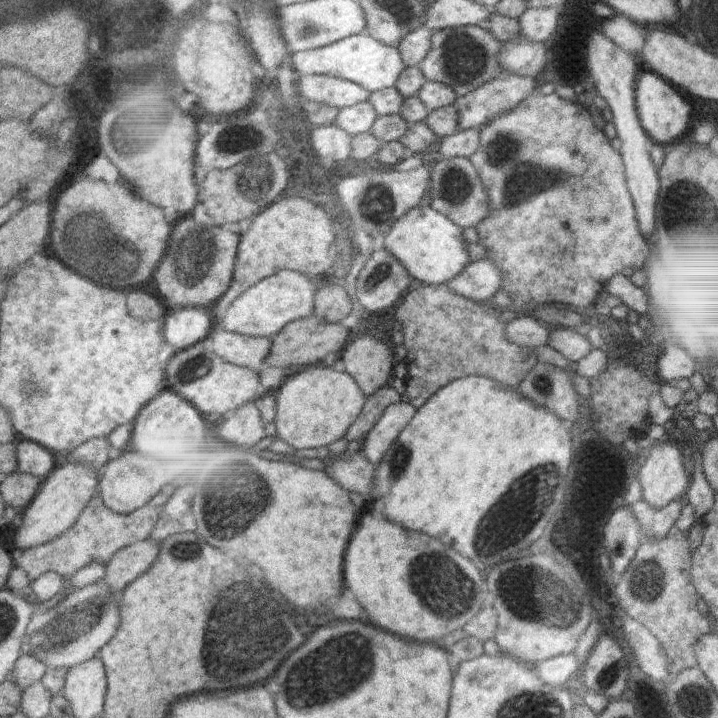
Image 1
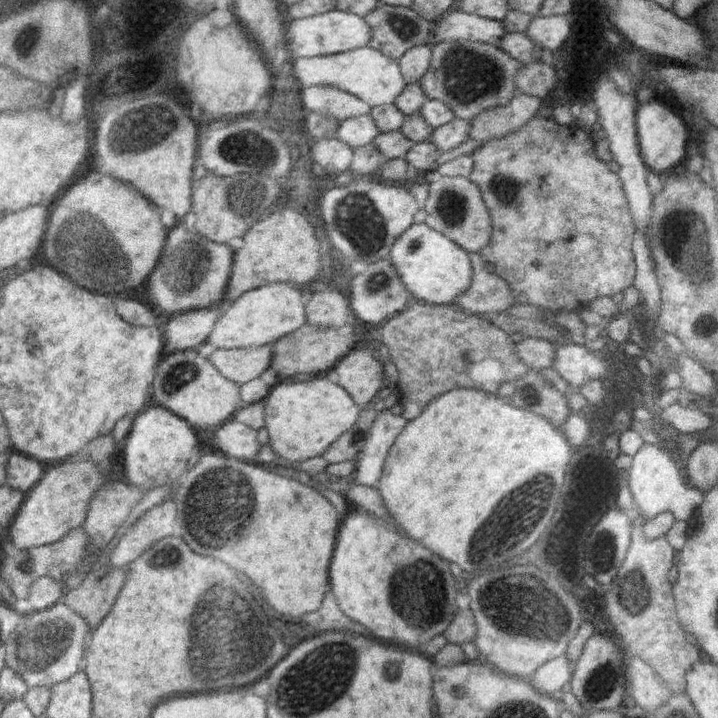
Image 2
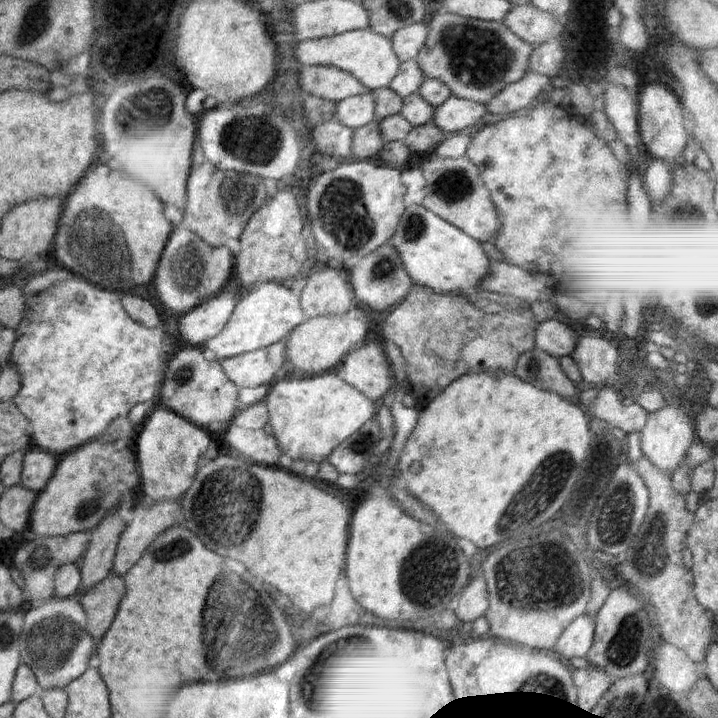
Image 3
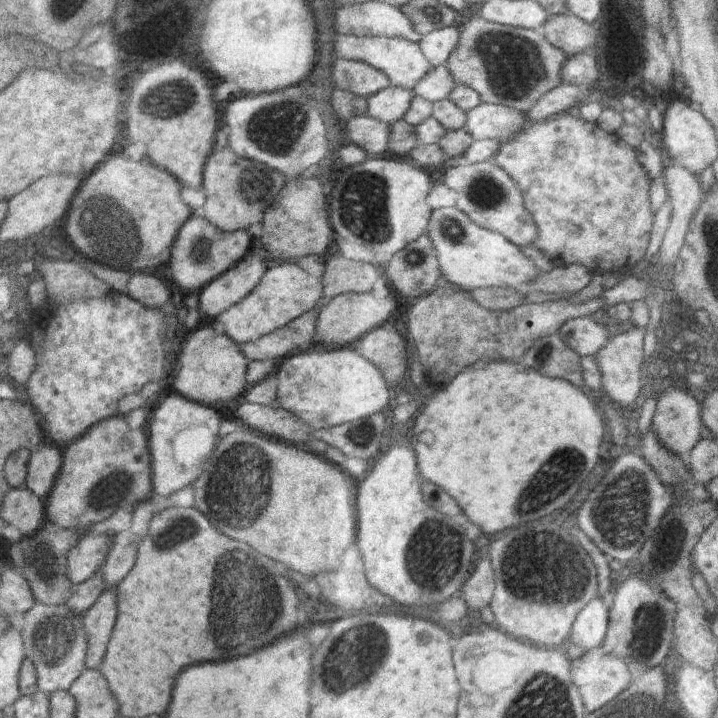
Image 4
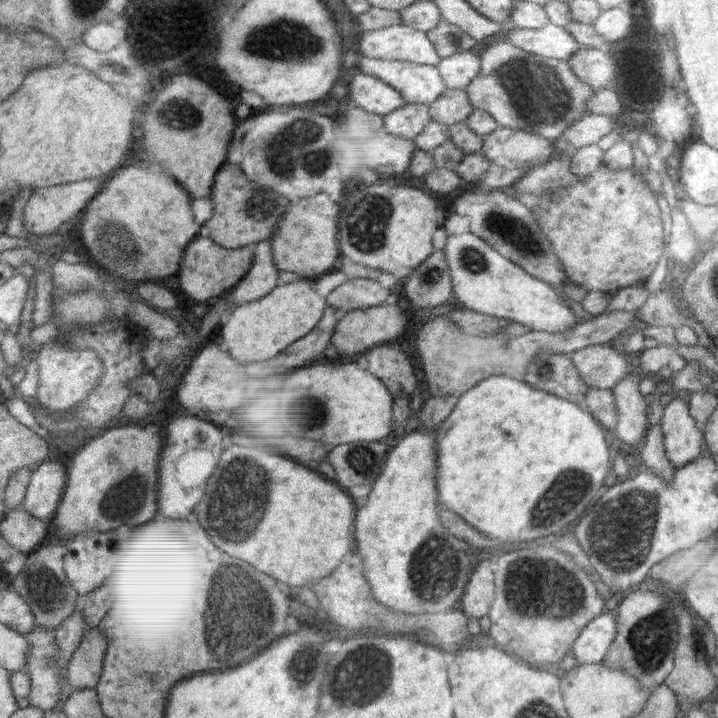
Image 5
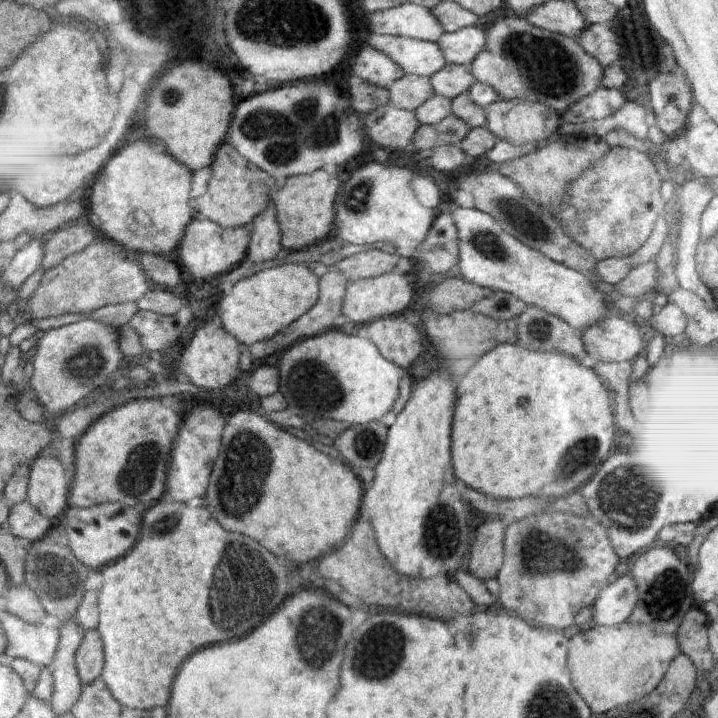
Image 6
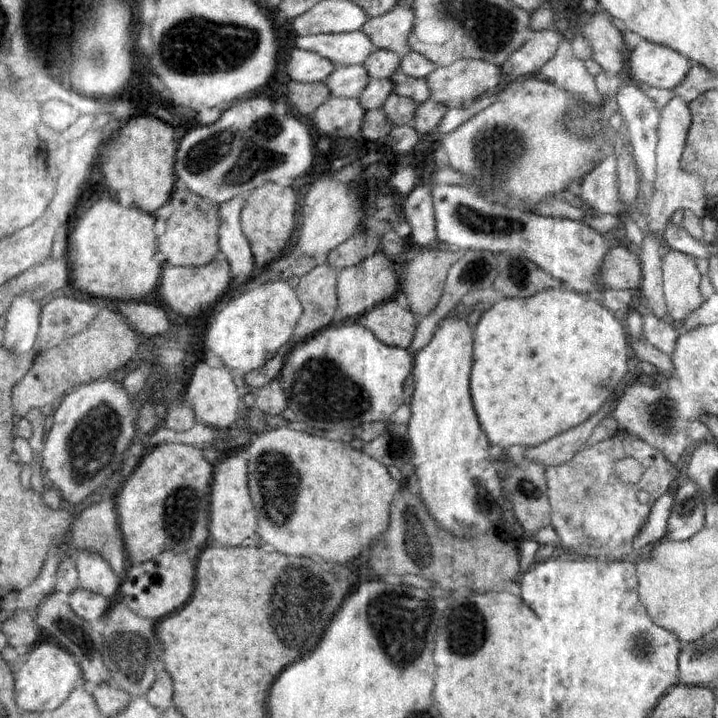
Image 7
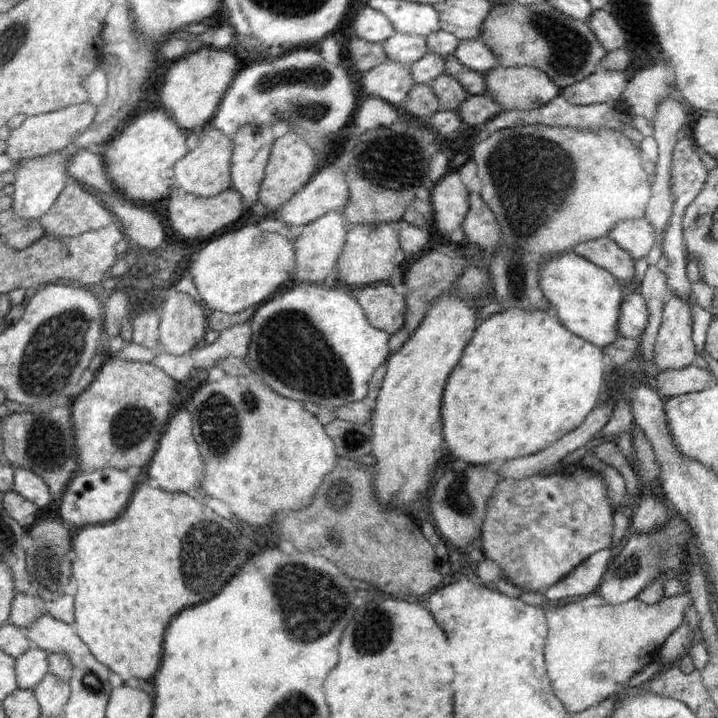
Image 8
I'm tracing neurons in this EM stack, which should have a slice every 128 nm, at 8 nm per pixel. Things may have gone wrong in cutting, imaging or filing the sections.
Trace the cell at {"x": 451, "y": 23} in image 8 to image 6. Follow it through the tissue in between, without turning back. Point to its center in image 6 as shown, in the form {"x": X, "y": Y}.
{"x": 462, "y": 46}

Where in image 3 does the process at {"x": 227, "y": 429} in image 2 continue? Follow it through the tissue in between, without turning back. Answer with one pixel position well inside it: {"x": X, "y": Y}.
{"x": 256, "y": 446}

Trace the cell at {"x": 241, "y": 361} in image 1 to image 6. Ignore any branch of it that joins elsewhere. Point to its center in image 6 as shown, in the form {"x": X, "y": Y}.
{"x": 320, "y": 318}

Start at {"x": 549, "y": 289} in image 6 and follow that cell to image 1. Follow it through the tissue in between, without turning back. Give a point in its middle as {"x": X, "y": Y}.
{"x": 434, "y": 250}

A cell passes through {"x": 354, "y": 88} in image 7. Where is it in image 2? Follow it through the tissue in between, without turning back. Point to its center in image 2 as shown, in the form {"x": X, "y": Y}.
{"x": 361, "y": 131}

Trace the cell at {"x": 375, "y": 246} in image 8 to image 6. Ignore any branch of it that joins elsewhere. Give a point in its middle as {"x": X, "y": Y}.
{"x": 367, "y": 299}

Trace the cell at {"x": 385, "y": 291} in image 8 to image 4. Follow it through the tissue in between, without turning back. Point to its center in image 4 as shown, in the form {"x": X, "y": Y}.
{"x": 383, "y": 346}

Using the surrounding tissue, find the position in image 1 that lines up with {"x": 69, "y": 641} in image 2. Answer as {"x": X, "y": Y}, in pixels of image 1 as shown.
{"x": 86, "y": 630}

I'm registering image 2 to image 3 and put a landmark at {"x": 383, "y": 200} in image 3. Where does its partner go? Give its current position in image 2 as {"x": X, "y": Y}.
{"x": 395, "y": 215}

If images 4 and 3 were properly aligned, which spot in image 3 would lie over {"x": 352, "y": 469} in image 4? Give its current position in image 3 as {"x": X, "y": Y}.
{"x": 348, "y": 487}

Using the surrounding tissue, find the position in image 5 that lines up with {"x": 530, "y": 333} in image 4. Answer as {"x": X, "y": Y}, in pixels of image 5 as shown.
{"x": 532, "y": 360}

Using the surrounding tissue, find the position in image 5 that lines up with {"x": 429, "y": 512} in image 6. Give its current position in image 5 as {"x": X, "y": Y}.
{"x": 426, "y": 536}

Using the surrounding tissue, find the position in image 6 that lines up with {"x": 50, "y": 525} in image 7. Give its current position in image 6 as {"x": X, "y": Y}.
{"x": 17, "y": 438}

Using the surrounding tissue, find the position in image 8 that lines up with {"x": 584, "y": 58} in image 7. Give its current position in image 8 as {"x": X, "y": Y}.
{"x": 636, "y": 110}

